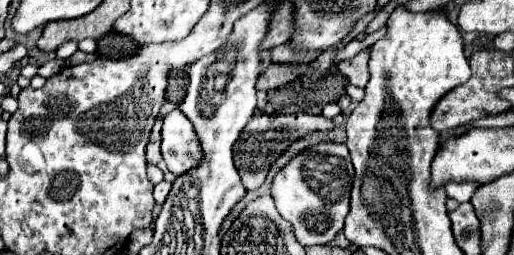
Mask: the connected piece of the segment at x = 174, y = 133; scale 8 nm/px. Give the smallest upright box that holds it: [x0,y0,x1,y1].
[161,109,201,175]

